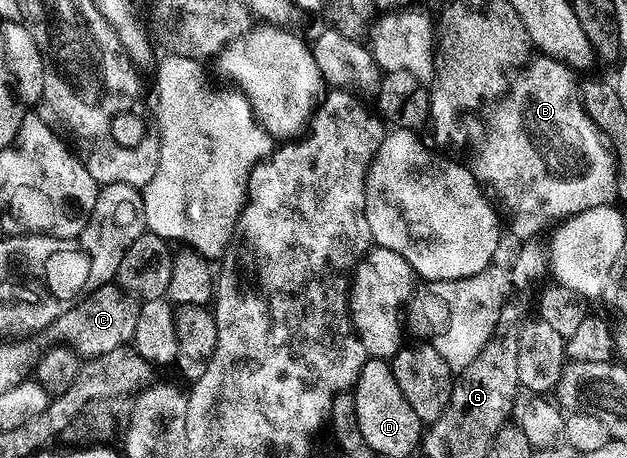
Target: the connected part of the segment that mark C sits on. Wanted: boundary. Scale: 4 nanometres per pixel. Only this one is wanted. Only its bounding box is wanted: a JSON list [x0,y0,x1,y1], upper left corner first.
[47,282,137,361]

